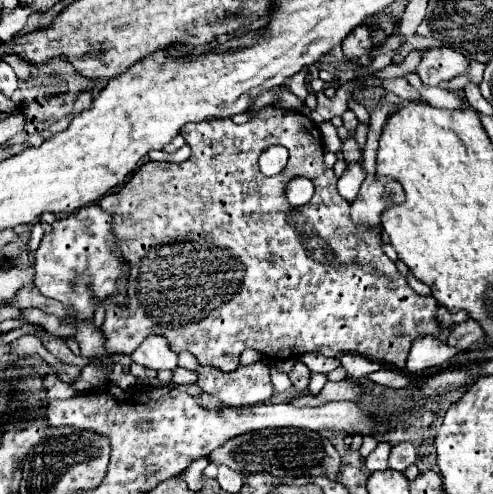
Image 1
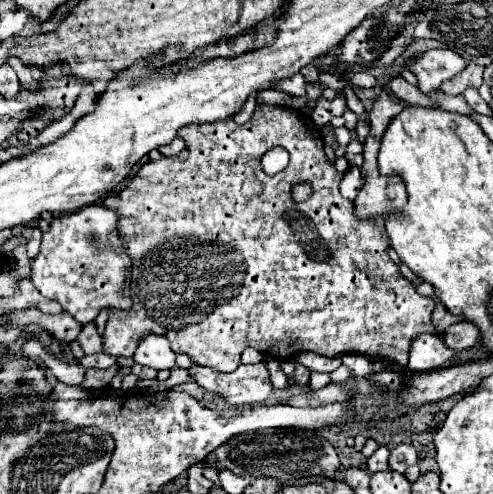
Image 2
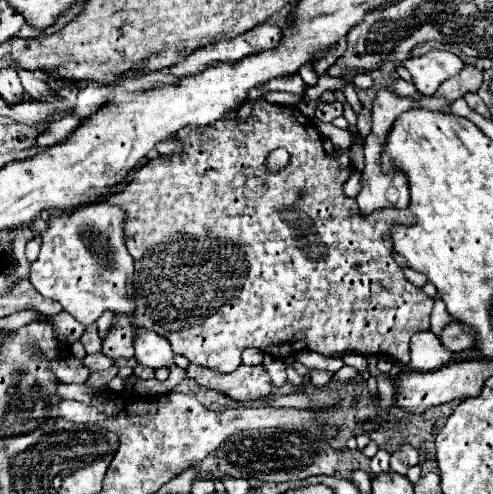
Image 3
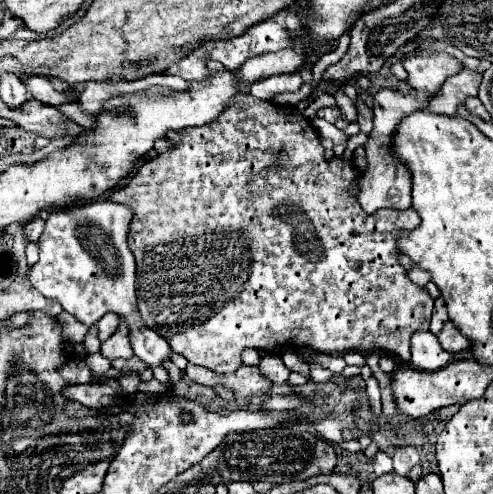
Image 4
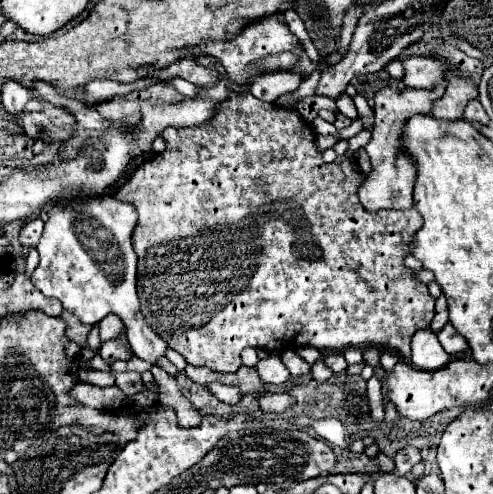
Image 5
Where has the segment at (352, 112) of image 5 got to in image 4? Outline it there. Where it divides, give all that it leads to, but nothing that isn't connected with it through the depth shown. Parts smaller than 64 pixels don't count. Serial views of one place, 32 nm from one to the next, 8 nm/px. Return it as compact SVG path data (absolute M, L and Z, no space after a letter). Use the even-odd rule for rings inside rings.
M340 92L340 96L336 96L336 104L338 104L340 112L342 112L350 122L356 122L356 106L354 106L354 102L352 102L344 92Z

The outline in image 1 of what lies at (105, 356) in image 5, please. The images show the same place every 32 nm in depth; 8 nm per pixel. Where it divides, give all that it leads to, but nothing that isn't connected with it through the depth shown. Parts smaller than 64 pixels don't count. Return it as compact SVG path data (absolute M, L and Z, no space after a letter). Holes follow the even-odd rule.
M264 106L248 120L248 124L238 126L230 118L228 120L208 120L208 124L184 126L180 130L180 136L184 136L186 144L192 148L192 154L186 162L180 162L180 164L148 162L130 178L130 182L120 192L108 194L100 200L100 206L114 214L114 226L112 226L114 236L118 240L122 256L126 258L126 262L130 266L130 282L128 282L130 304L122 308L122 306L112 306L112 304L104 302L106 320L104 320L102 330L106 336L106 352L108 354L128 354L130 356L140 346L140 342L144 338L148 338L152 334L160 334L170 342L170 348L174 352L186 350L192 356L196 356L200 366L214 366L214 368L220 368L222 372L236 370L240 354L246 348L254 348L274 360L288 360L288 358L296 358L298 354L306 354L306 352L316 352L322 356L338 356L338 354L354 352L354 354L368 356L374 362L384 362L384 364L390 364L392 368L402 370L406 366L406 358L408 358L412 340L416 340L424 334L430 334L430 336L446 342L450 330L440 328L434 318L438 302L432 296L420 296L410 288L406 278L398 272L396 264L384 254L382 232L378 228L364 228L364 224L352 224L350 202L344 200L336 190L338 178L336 178L334 170L324 164L324 146L322 146L320 130L308 116L294 114L294 110L280 110L276 106ZM274 144L282 144L284 148L288 148L290 158L288 158L288 164L282 170L282 174L268 178L258 168L258 156ZM296 176L312 180L314 196L310 198L310 202L292 208L292 206L286 206L288 200L284 200L284 186Z

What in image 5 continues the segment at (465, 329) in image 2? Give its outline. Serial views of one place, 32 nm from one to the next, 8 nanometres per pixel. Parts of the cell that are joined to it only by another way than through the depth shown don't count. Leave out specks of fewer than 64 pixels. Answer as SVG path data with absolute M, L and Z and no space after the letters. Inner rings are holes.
M448 322L440 332L438 332L438 340L442 344L442 348L448 352L448 354L458 354L462 350L468 348L468 342L456 332L456 328Z

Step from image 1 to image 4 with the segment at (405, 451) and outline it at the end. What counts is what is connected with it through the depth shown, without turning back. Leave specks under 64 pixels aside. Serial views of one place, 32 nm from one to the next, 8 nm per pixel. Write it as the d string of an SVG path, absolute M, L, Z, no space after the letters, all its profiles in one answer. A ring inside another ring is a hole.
M404 446L404 448L396 450L392 460L394 460L394 472L400 476L406 476L410 472L410 468L420 462L420 454L412 446Z

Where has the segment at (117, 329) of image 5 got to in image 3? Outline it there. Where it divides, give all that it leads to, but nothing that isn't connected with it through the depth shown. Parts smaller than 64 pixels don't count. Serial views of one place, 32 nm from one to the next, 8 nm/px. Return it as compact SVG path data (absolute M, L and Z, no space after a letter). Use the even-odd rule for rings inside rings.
M104 312L100 318L98 318L98 332L100 332L100 338L104 340L106 338L106 334L110 332L110 326L114 326L114 312Z

